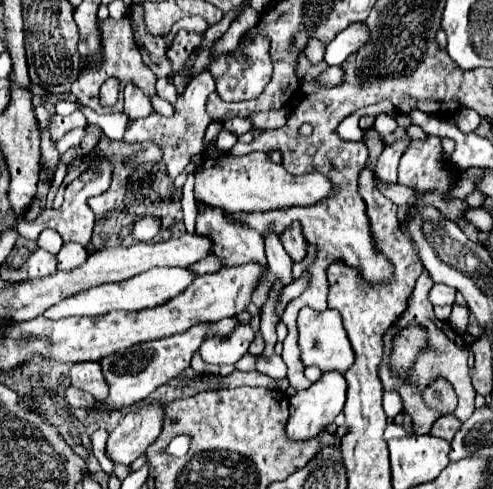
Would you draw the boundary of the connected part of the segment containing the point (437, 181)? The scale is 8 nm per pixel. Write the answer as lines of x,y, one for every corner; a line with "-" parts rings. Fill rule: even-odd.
429,136
427,140
411,142
405,148
405,152
401,156
401,162
399,162
399,184
411,186
415,190
421,190
423,196
417,200
419,204
433,204
439,212
445,212
445,216
449,216
453,220
459,220
459,218
463,218
463,214
467,210
467,204
463,200
459,200
459,198
445,200
445,194
453,186
455,172
451,170
449,164
443,164
441,162
439,154
441,154
441,140
437,136

